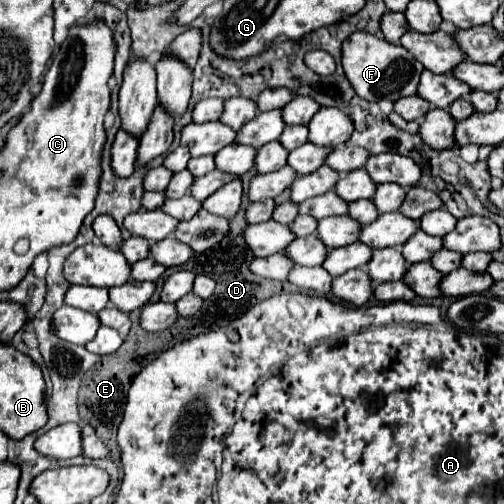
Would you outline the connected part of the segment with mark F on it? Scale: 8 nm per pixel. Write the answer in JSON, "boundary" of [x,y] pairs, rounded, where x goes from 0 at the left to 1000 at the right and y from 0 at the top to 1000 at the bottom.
{"boundary":[[[718,62],[698,65],[698,73],[679,85],[679,133],[706,188],[726,200],[786,200],[790,192],[821,188],[833,145],[841,141],[841,129],[833,129],[798,89],[770,85]]]}

